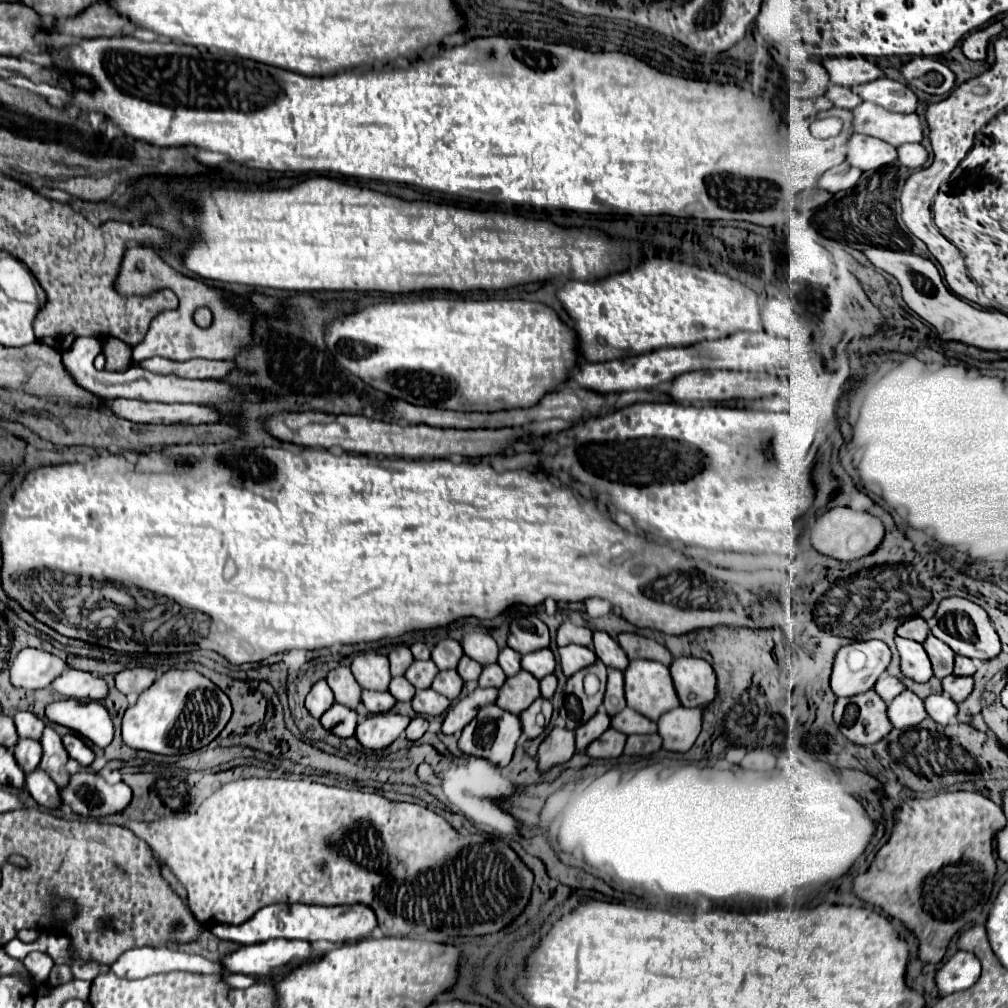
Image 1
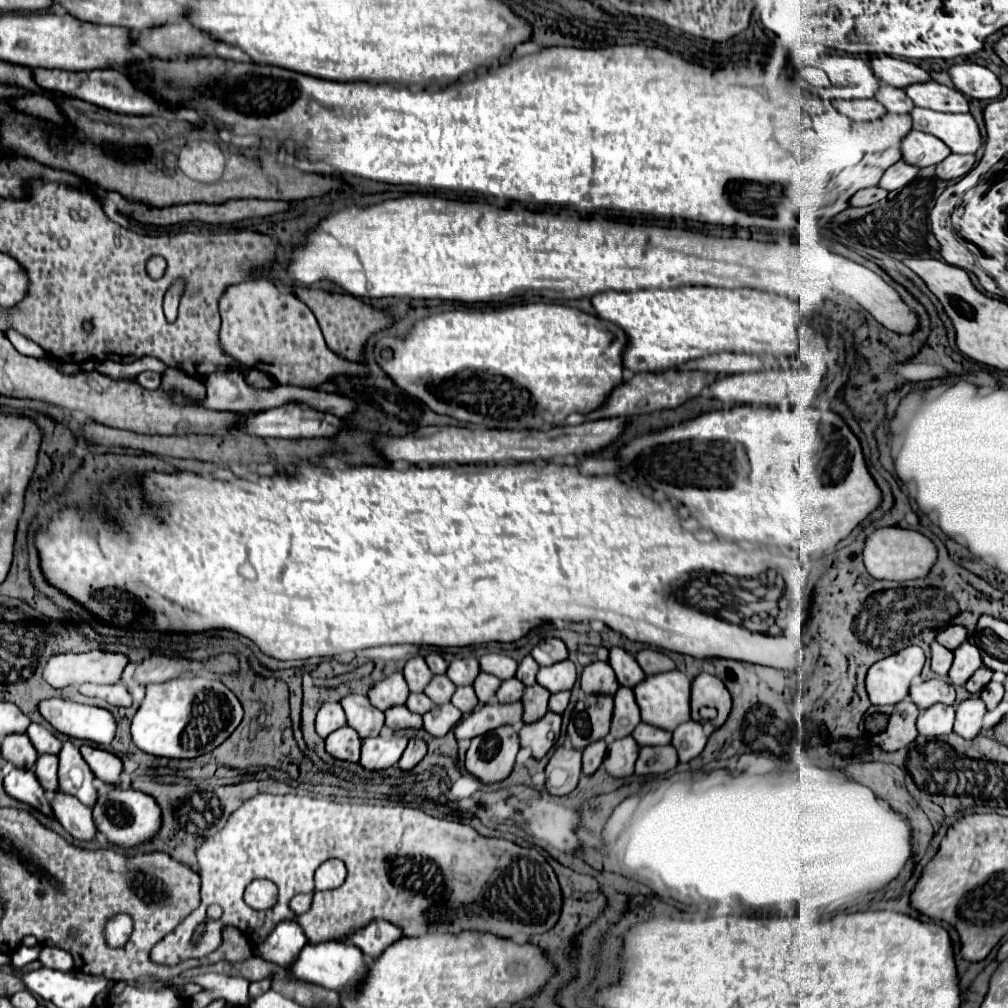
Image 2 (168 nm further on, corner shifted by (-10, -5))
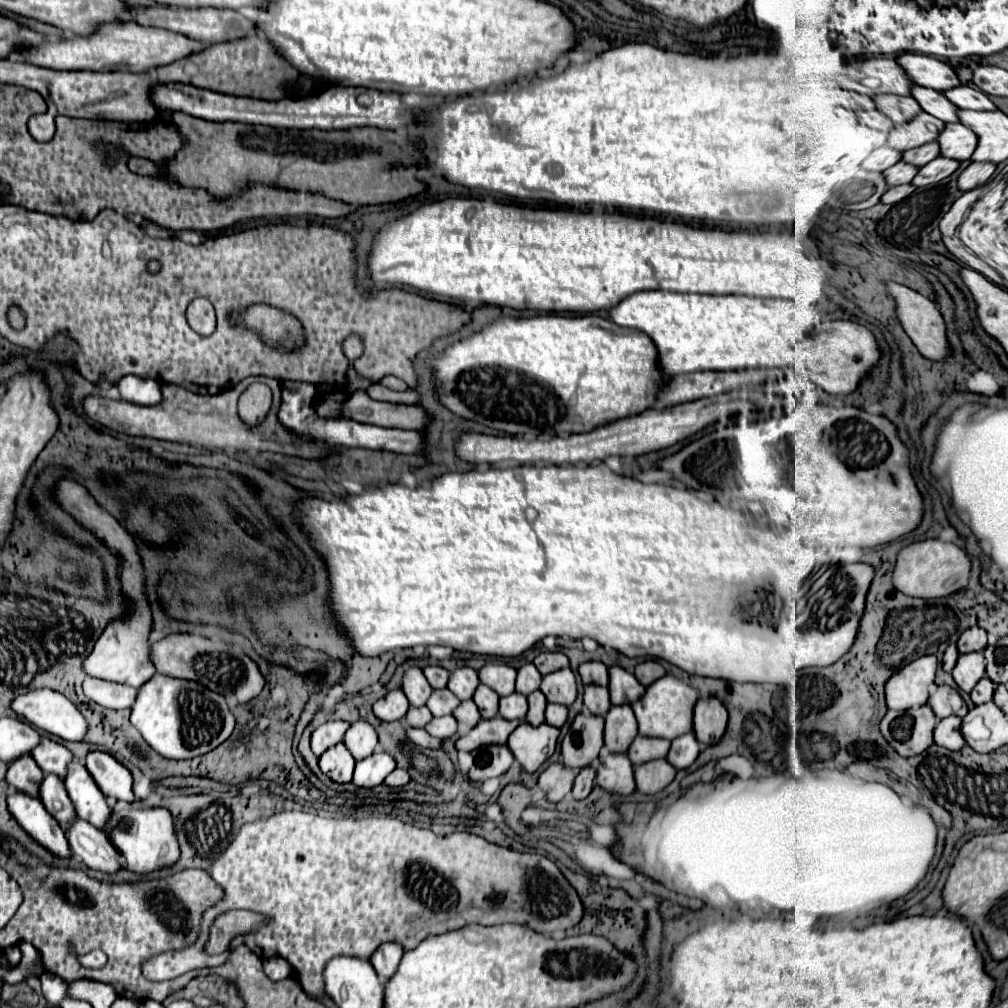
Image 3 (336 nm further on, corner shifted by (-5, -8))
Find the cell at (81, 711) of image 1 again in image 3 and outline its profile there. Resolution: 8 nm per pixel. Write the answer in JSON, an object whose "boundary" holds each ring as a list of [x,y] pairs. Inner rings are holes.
{"boundary":[[[49,688],[17,696],[11,708],[19,716],[25,716],[33,726],[63,740],[81,742],[89,730],[85,716],[75,708],[75,704]]]}

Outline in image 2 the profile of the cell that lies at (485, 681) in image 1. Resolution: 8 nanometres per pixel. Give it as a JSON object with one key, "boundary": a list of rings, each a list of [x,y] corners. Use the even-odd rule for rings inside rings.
{"boundary":[[[508,679],[500,685],[496,699],[500,703],[514,703],[514,701],[520,701],[522,695],[524,695],[524,685],[518,679]]]}

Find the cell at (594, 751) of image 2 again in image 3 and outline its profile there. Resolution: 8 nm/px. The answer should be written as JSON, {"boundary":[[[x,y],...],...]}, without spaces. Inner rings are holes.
{"boundary":[[[593,766],[581,768],[579,774],[577,774],[577,778],[575,778],[575,786],[573,786],[571,796],[573,796],[575,800],[587,798],[587,794],[589,794],[591,788],[593,788],[593,782],[595,782],[595,768],[593,768]]]}

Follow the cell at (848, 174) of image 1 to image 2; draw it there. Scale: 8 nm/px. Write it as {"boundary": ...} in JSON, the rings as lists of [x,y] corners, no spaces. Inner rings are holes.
{"boundary":[[[900,161],[900,163],[892,165],[892,167],[884,173],[880,187],[888,189],[888,191],[902,191],[906,185],[910,185],[914,179],[920,177],[920,171],[922,171],[920,167],[914,167],[914,165],[910,165],[910,163]]]}

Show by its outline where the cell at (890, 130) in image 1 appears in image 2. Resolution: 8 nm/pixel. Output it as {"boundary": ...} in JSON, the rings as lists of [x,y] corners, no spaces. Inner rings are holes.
{"boundary":[[[916,107],[910,117],[914,119],[914,129],[916,131],[930,131],[932,135],[938,135],[940,139],[946,139],[950,147],[954,147],[954,153],[978,153],[984,147],[984,123],[980,117],[972,113],[940,113],[932,109],[922,109]]]}

